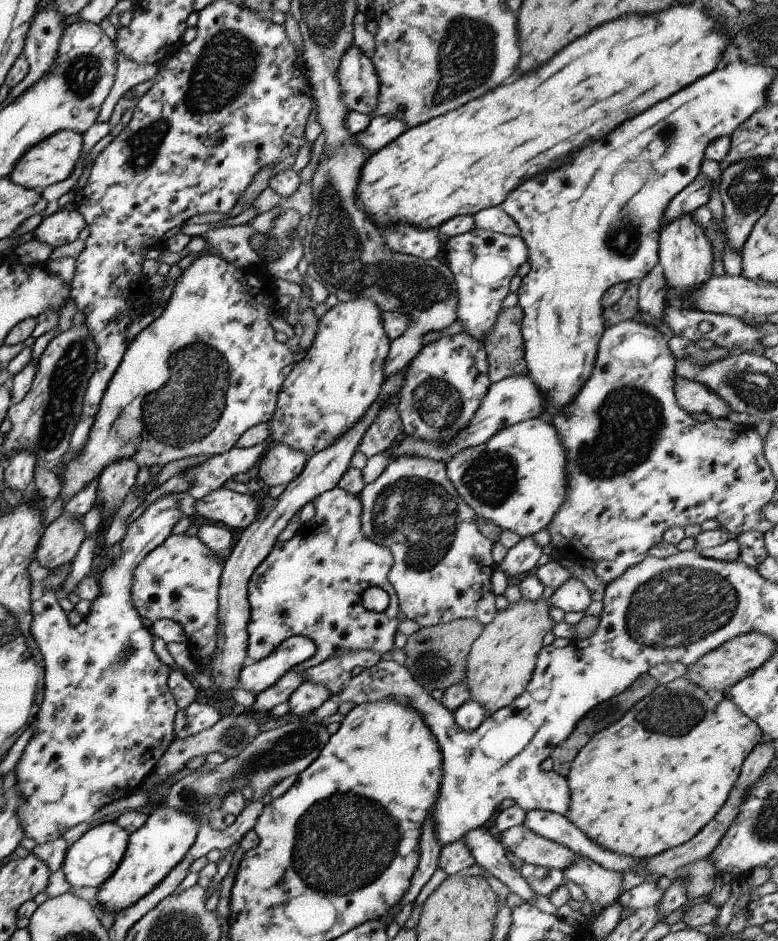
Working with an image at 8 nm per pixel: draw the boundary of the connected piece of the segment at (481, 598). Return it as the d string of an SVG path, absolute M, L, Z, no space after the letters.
M400 455L392 458L390 464L386 466L379 478L376 478L374 483L368 483L359 495L363 505L363 512L361 515L363 534L375 544L384 546L393 555L393 566L388 574L388 581L390 585L396 590L397 598L399 599L399 610L408 619L415 620L420 627L434 627L443 623L450 623L457 619L475 619L483 626L488 625L494 621L498 615L495 606L495 595L492 586L492 576L498 565L495 564L492 558L492 549L494 548L494 541L486 538L480 533L476 526L477 515L474 510L467 506L462 498L458 495L456 488L452 482L447 478L447 469L444 462L434 461L427 457L418 457L417 455Z

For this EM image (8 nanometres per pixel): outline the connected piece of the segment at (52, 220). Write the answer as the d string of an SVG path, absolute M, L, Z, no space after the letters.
M59 209L36 228L34 238L56 248L74 242L86 229L86 220L80 212Z

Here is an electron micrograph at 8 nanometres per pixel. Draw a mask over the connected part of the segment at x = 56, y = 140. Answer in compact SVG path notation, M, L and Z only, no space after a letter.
M70 130L56 132L43 142L32 146L19 159L14 171L10 174L10 181L28 189L41 191L47 186L67 180L79 165L83 154L83 143L84 138L79 133Z

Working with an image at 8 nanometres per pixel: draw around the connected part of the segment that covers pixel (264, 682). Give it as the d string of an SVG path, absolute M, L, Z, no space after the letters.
M292 636L283 641L267 658L246 663L239 675L239 685L254 696L261 694L316 652L317 647L310 638Z

